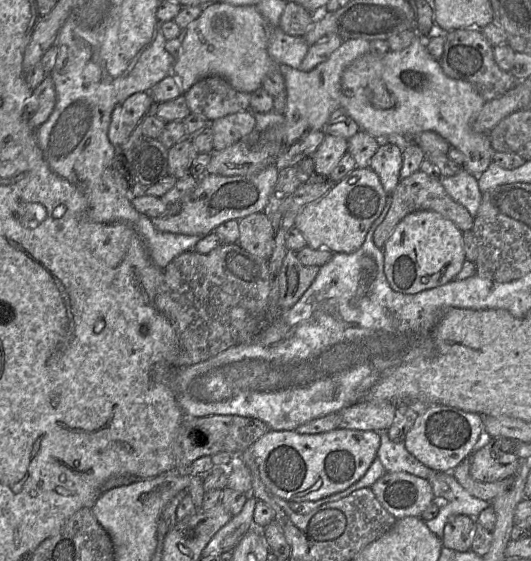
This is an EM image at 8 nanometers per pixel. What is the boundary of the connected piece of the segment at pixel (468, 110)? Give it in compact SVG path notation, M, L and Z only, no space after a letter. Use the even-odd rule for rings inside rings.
M418 30L416 31L416 37L408 46L407 48L401 51L388 51L384 55L373 55L371 53L366 53L361 57L354 60L351 64L349 64L341 77L341 106L344 107L349 115L356 121L359 125L360 129L364 130L365 132L369 133L370 135L374 136L378 140L383 140L389 137L414 137L415 135L425 132L425 131L432 131L436 132L437 134L441 135L447 142L450 144L451 147L458 149L464 155L464 169L476 177L476 179L487 170L489 167L492 156L494 154L494 150L491 145L490 136L487 133L477 133L474 132L471 128L471 123L477 117L481 109L483 108L486 101L484 98L474 89L474 87L465 81L456 80L449 78L443 71L440 61L434 59L428 49L426 48L425 39L423 38Z

